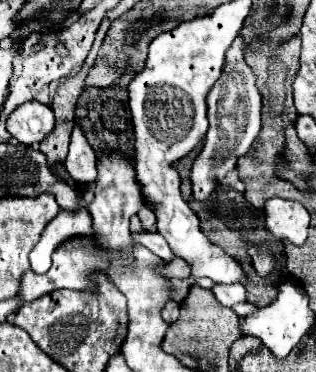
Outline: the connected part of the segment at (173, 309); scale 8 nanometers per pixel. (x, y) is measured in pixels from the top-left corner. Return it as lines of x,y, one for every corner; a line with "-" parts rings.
167,302
167,304
163,306
163,310
161,310
161,316
163,316
163,320
165,320
167,324
173,324
173,322
179,318
179,304

